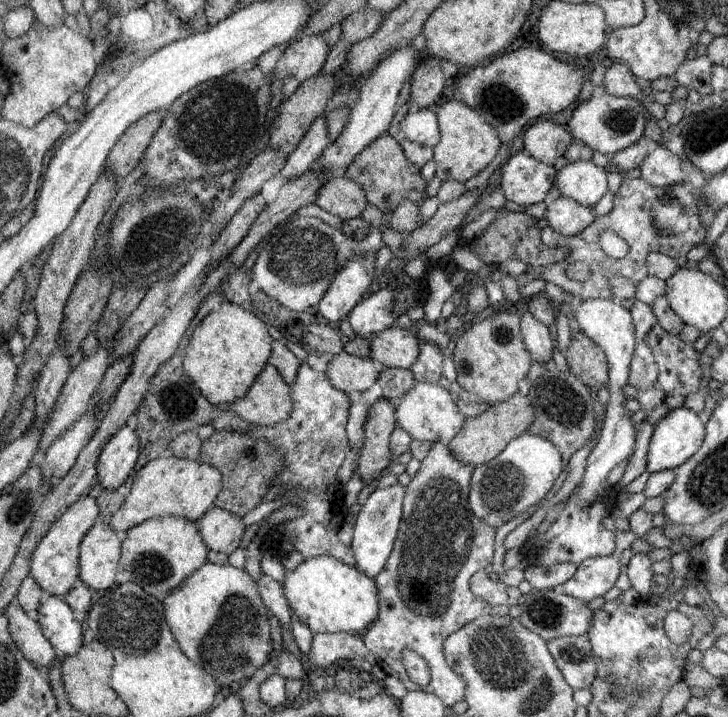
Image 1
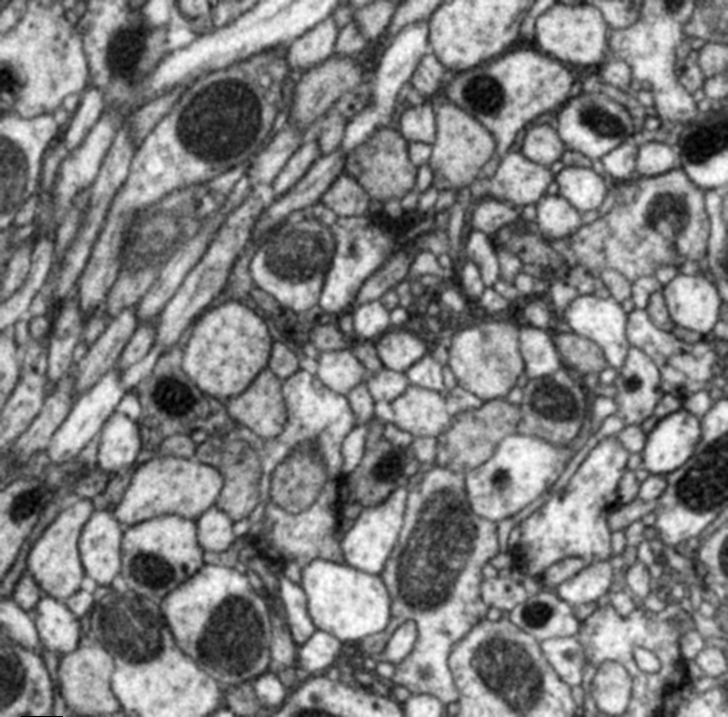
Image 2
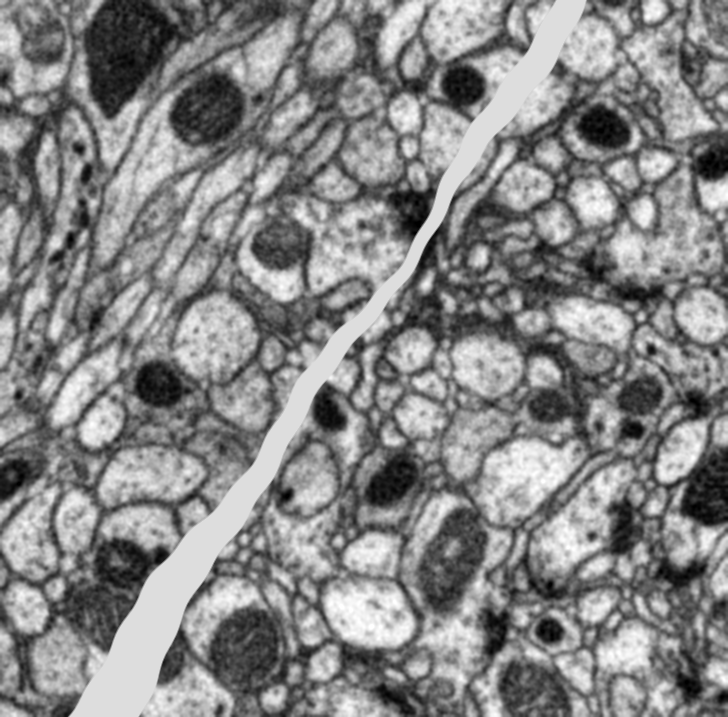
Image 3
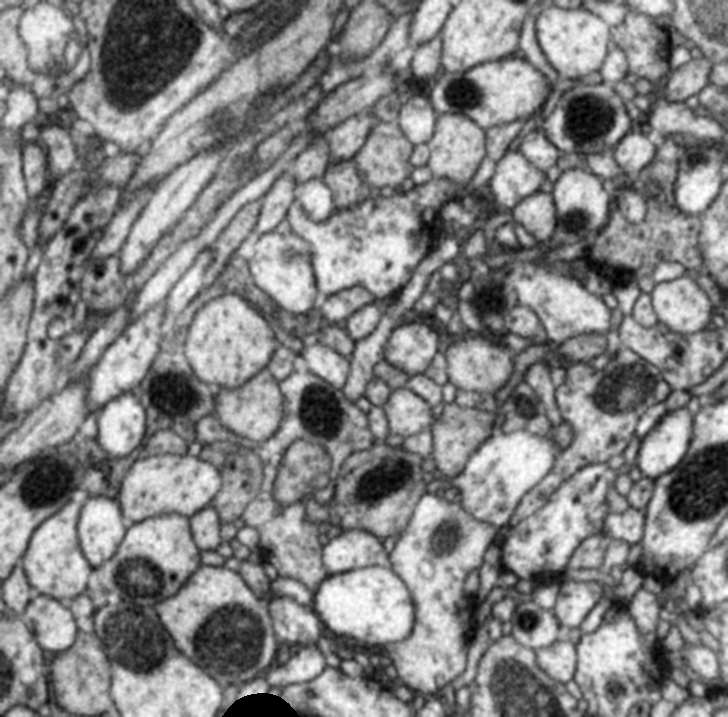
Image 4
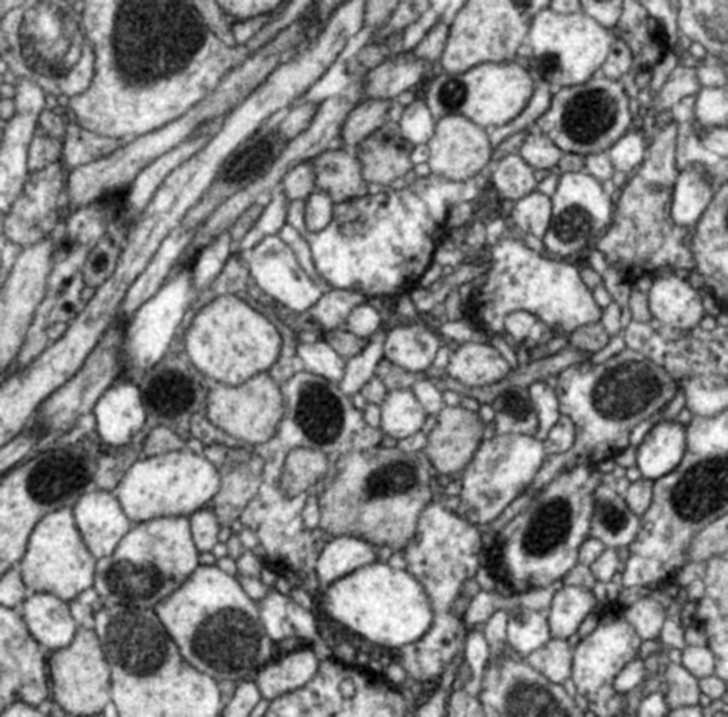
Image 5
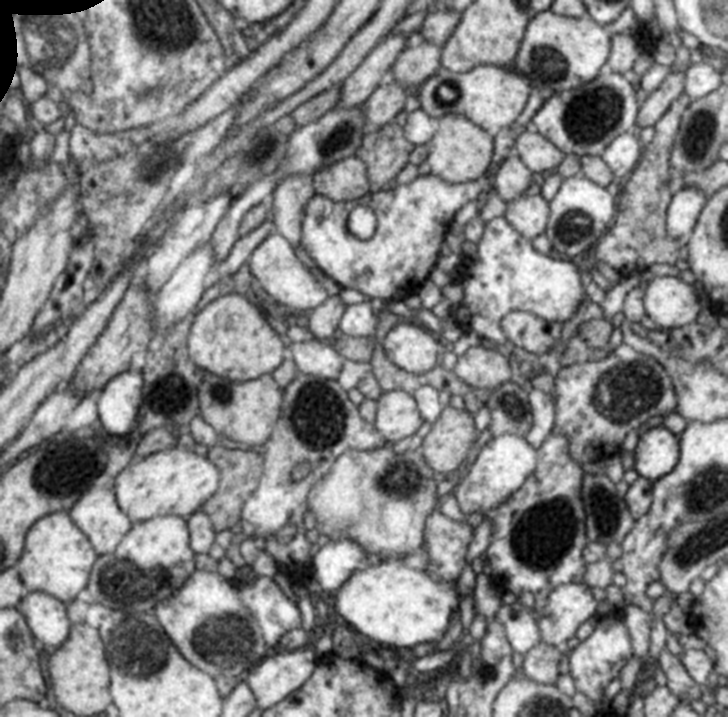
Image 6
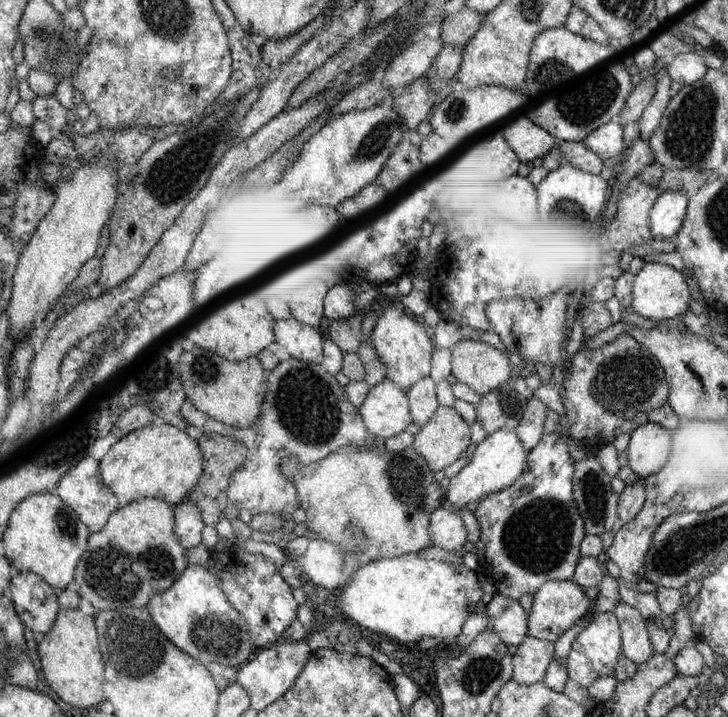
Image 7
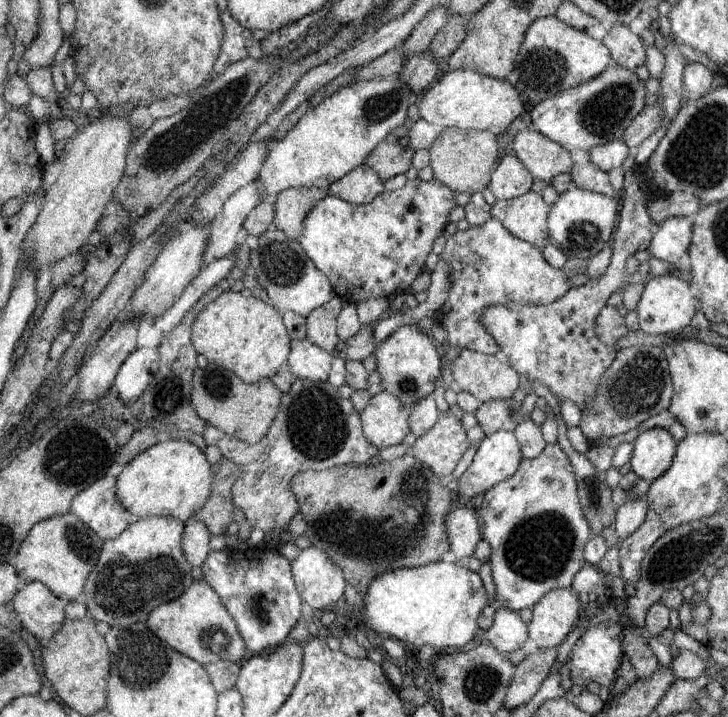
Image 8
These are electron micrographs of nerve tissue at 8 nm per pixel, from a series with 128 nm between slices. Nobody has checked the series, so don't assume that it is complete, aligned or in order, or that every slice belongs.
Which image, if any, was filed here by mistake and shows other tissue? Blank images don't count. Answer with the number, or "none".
none

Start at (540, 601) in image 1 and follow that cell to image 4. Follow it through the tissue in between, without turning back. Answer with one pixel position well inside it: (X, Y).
(532, 627)

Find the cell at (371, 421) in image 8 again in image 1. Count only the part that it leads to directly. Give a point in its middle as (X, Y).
(430, 414)

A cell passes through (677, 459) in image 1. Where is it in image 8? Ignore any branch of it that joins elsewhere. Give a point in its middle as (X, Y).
(653, 454)

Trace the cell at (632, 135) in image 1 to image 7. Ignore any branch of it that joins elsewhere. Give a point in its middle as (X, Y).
(571, 105)

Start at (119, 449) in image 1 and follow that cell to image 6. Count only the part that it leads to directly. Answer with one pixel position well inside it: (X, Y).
(120, 404)

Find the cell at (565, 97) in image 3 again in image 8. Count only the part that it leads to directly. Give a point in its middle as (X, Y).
(463, 99)

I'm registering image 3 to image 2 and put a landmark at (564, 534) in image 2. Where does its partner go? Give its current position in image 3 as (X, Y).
(578, 543)

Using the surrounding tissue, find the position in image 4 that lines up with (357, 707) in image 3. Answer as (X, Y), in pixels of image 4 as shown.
(343, 698)

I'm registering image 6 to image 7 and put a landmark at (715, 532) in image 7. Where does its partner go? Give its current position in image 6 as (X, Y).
(718, 537)

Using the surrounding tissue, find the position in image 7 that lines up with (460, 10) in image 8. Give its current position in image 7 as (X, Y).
(469, 23)

